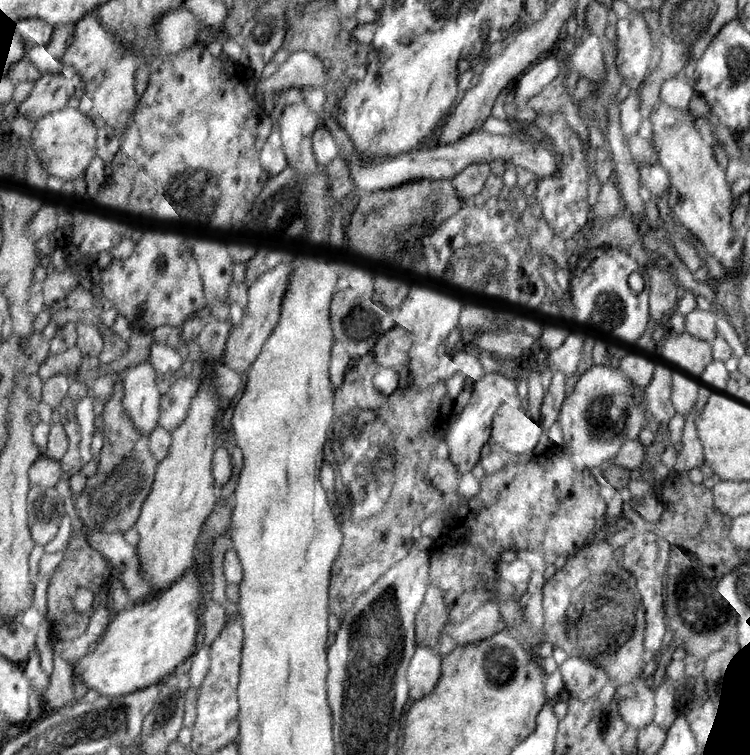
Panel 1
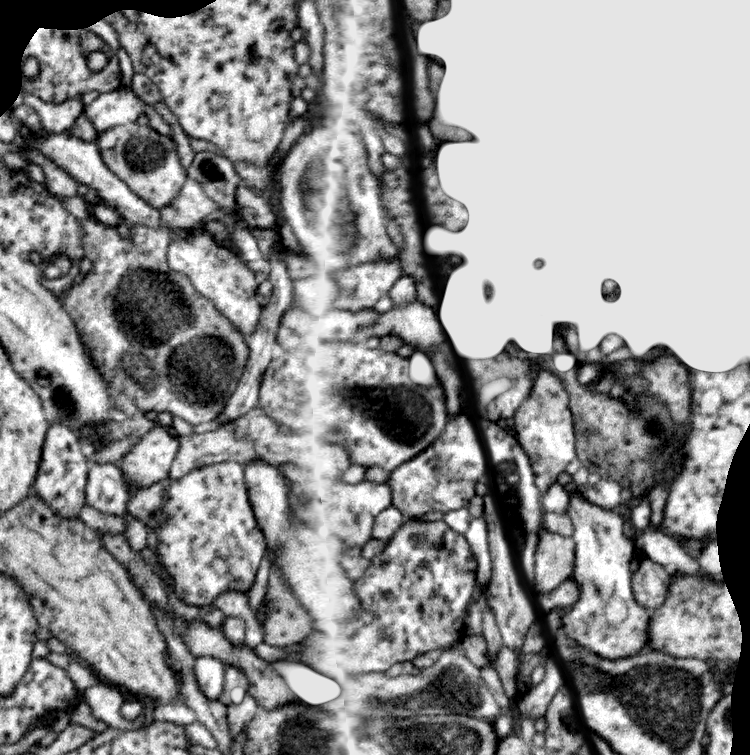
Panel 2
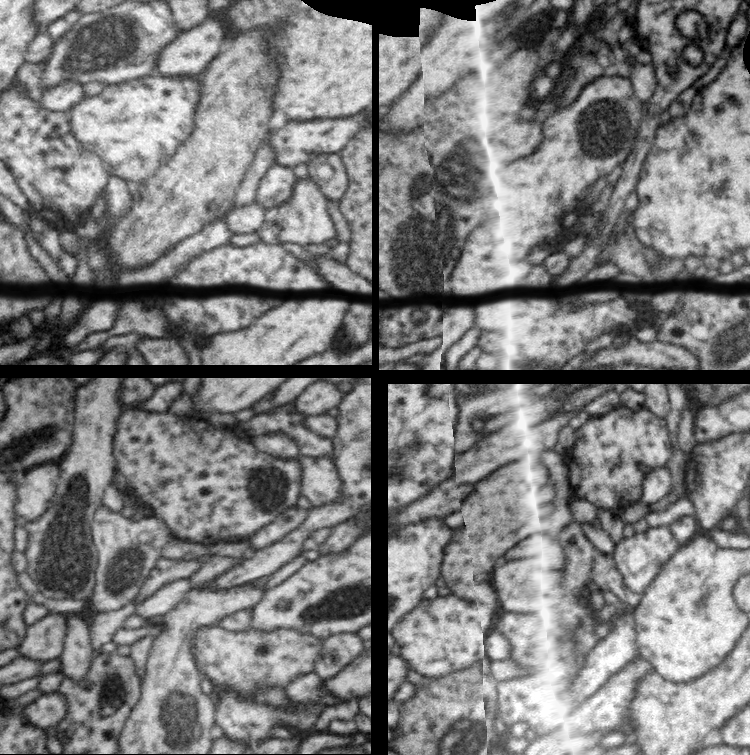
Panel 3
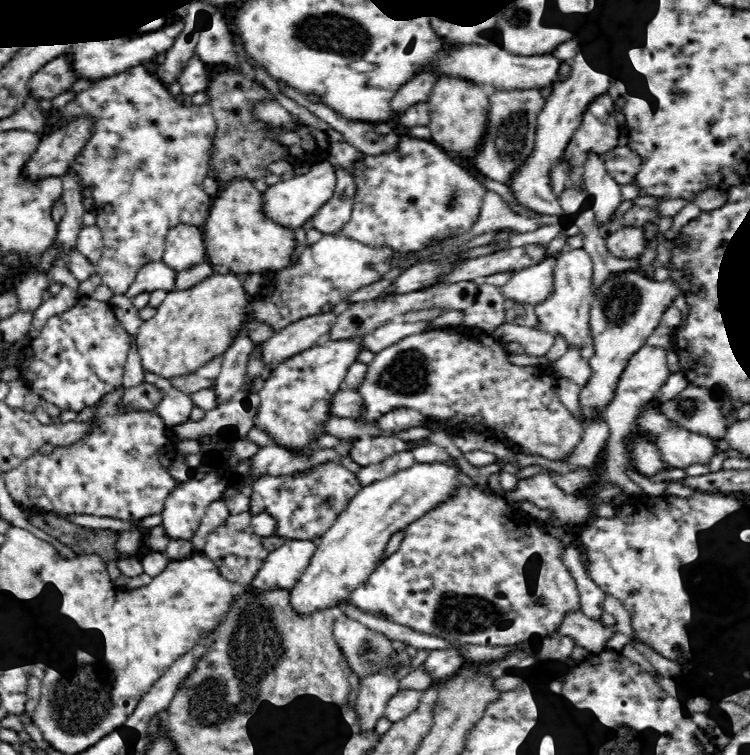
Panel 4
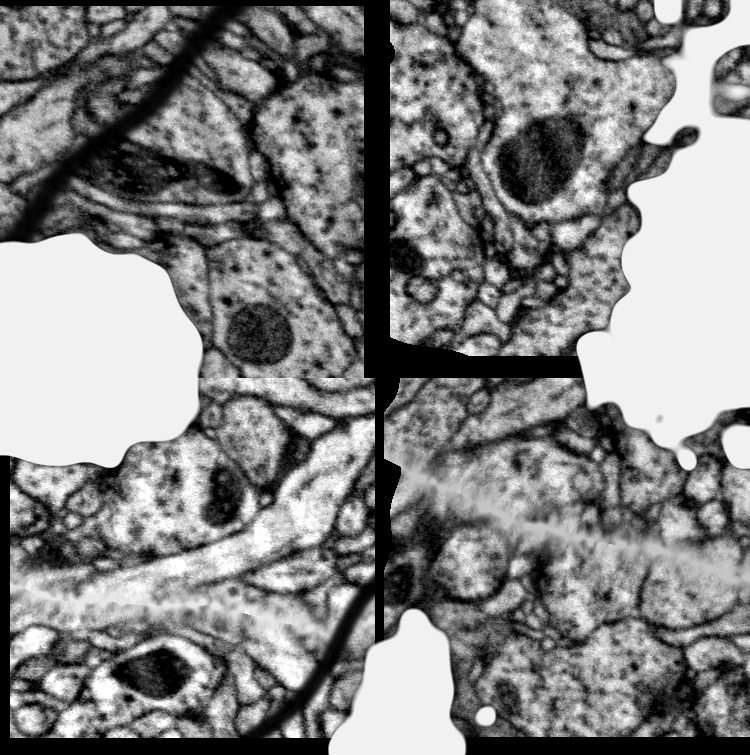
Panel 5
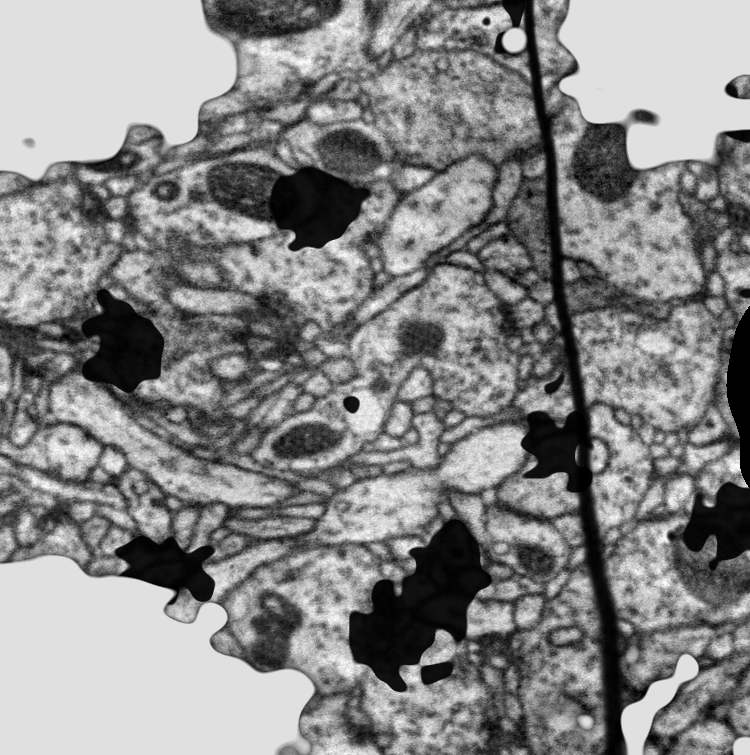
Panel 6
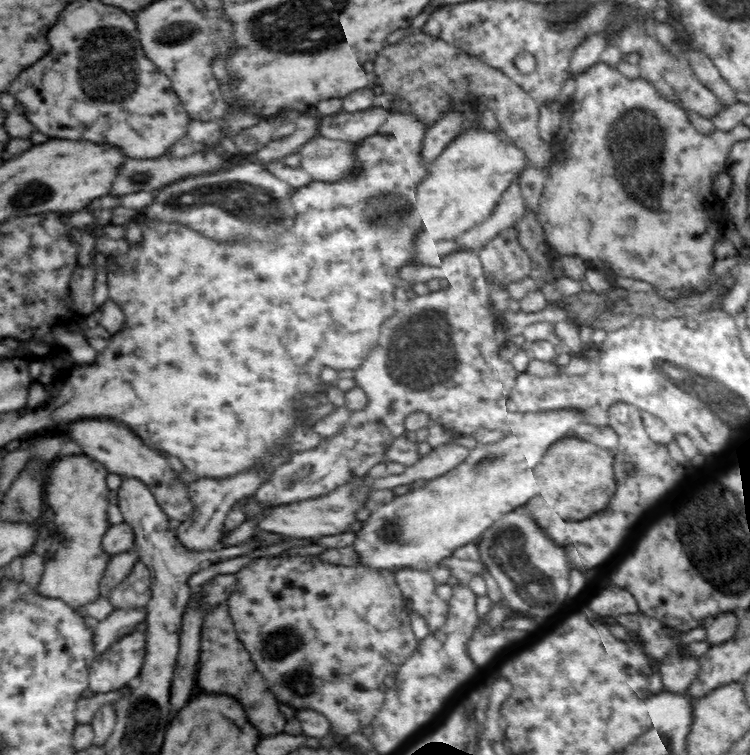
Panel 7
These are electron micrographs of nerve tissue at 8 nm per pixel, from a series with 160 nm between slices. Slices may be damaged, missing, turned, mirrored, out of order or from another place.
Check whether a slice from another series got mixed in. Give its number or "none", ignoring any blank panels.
1

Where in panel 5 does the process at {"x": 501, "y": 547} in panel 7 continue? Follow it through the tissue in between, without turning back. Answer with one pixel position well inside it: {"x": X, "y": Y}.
{"x": 677, "y": 521}

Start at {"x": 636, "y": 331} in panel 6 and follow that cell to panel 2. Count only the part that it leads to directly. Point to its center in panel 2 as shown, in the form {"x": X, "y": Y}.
{"x": 365, "y": 282}

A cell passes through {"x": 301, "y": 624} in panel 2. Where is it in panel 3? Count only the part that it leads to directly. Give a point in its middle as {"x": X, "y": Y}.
{"x": 162, "y": 356}

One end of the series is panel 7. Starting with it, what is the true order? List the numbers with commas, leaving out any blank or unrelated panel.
7, 6, 5, 4, 3, 2

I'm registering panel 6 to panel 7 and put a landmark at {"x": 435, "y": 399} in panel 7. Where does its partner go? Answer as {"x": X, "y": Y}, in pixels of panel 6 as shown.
{"x": 430, "y": 375}

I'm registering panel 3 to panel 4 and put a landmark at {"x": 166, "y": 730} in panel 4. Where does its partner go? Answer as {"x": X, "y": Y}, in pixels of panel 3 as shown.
{"x": 513, "y": 106}

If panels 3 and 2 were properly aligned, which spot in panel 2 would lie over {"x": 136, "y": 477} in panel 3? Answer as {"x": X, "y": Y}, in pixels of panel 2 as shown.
{"x": 382, "y": 661}

